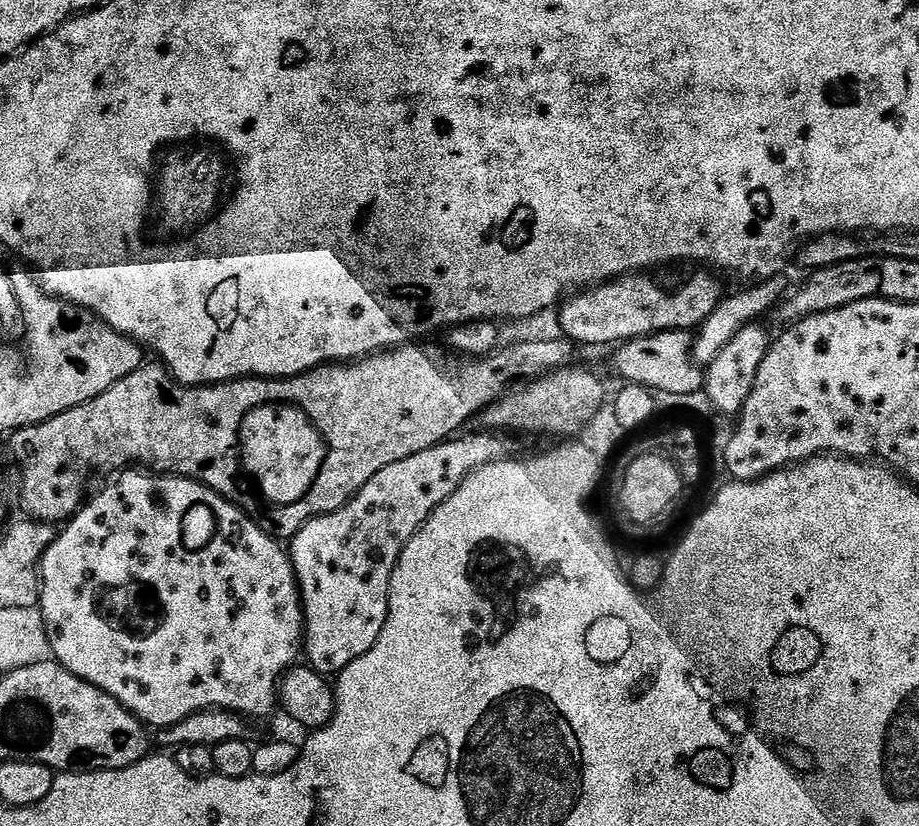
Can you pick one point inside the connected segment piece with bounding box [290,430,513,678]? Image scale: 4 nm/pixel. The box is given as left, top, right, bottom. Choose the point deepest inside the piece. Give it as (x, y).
(344, 561)

